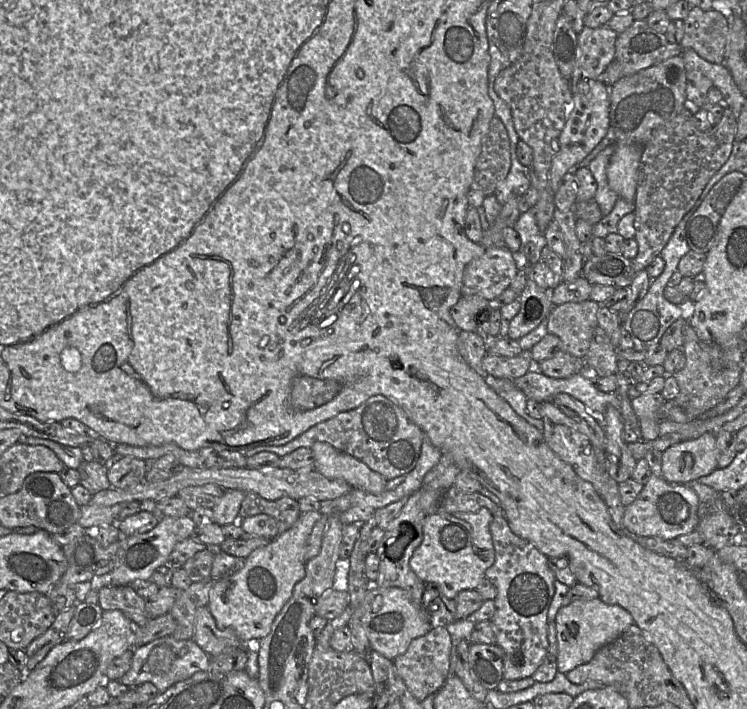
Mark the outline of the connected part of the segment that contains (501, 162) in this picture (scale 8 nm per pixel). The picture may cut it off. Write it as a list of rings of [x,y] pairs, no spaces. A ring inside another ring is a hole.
[[[494,116],[474,167],[471,189],[483,193],[484,196],[494,194],[496,188],[508,175],[510,166],[508,133],[502,121]]]

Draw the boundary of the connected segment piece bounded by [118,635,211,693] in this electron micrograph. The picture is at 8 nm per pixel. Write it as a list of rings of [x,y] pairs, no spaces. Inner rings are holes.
[[[172,635],[156,639],[133,649],[133,659],[129,671],[118,681],[129,688],[150,682],[160,693],[174,684],[190,678],[198,672],[209,671],[211,657],[193,639],[177,640]]]

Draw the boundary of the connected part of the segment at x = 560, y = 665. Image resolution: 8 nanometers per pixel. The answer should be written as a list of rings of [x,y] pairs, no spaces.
[[[599,598],[576,600],[562,606],[555,619],[557,636],[557,670],[567,674],[577,666],[588,663],[595,653],[606,644],[614,641],[631,625],[632,616],[617,605],[607,605]]]

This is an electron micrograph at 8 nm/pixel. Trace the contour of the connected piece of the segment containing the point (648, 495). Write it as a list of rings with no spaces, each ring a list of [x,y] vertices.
[[[651,474],[634,502],[625,507],[623,528],[642,537],[673,540],[696,529],[698,506],[698,497],[688,485],[672,484]]]

